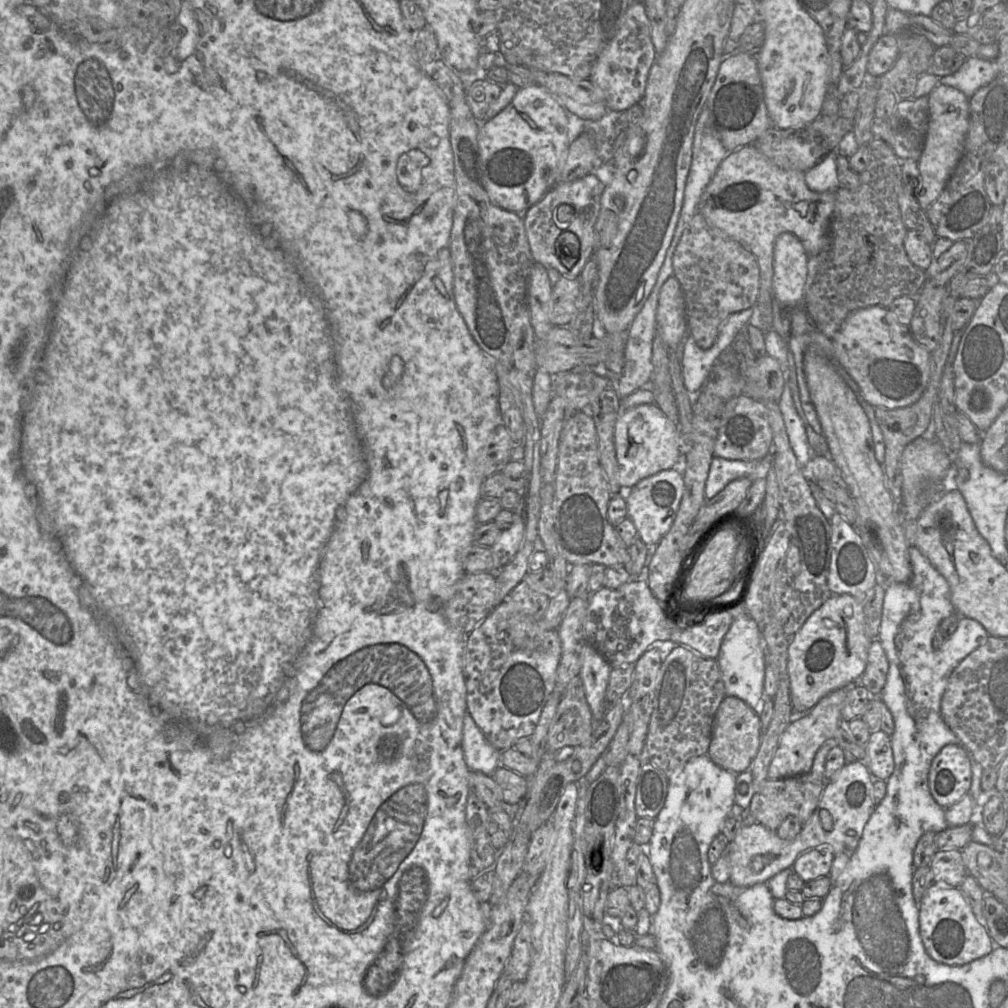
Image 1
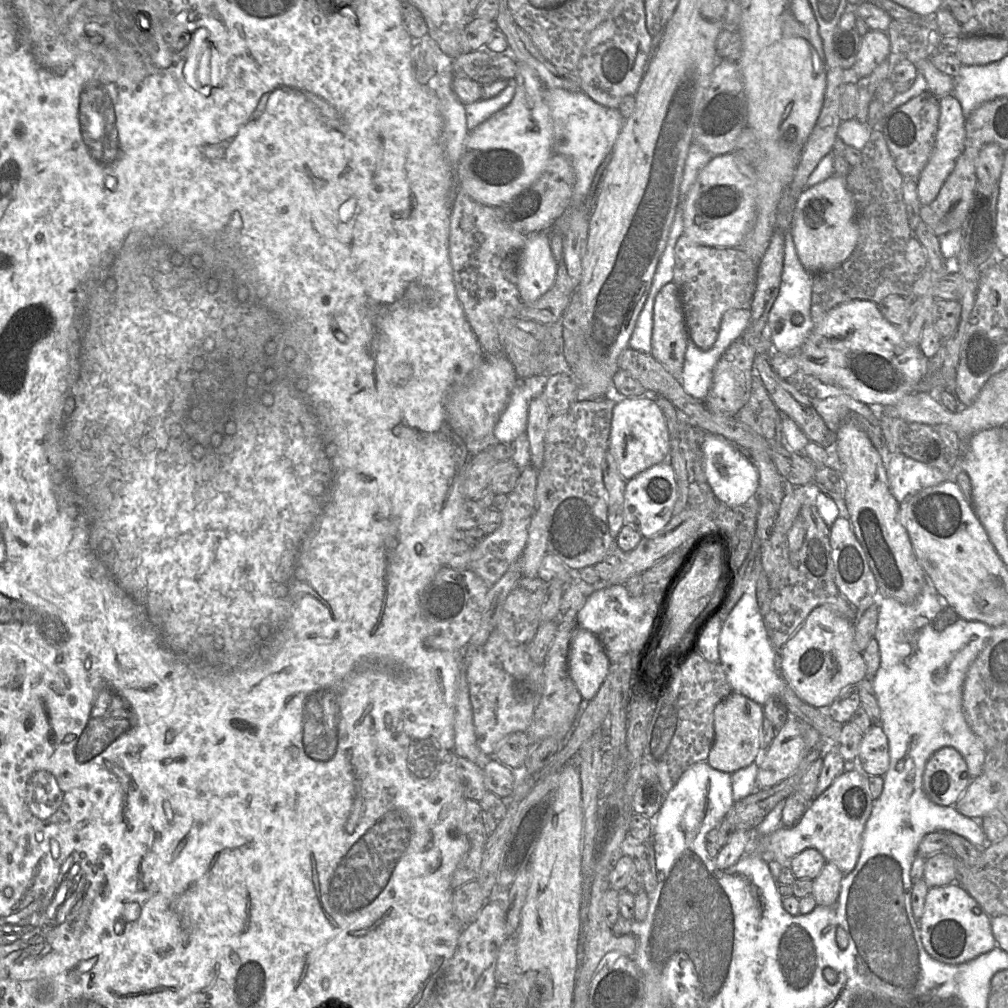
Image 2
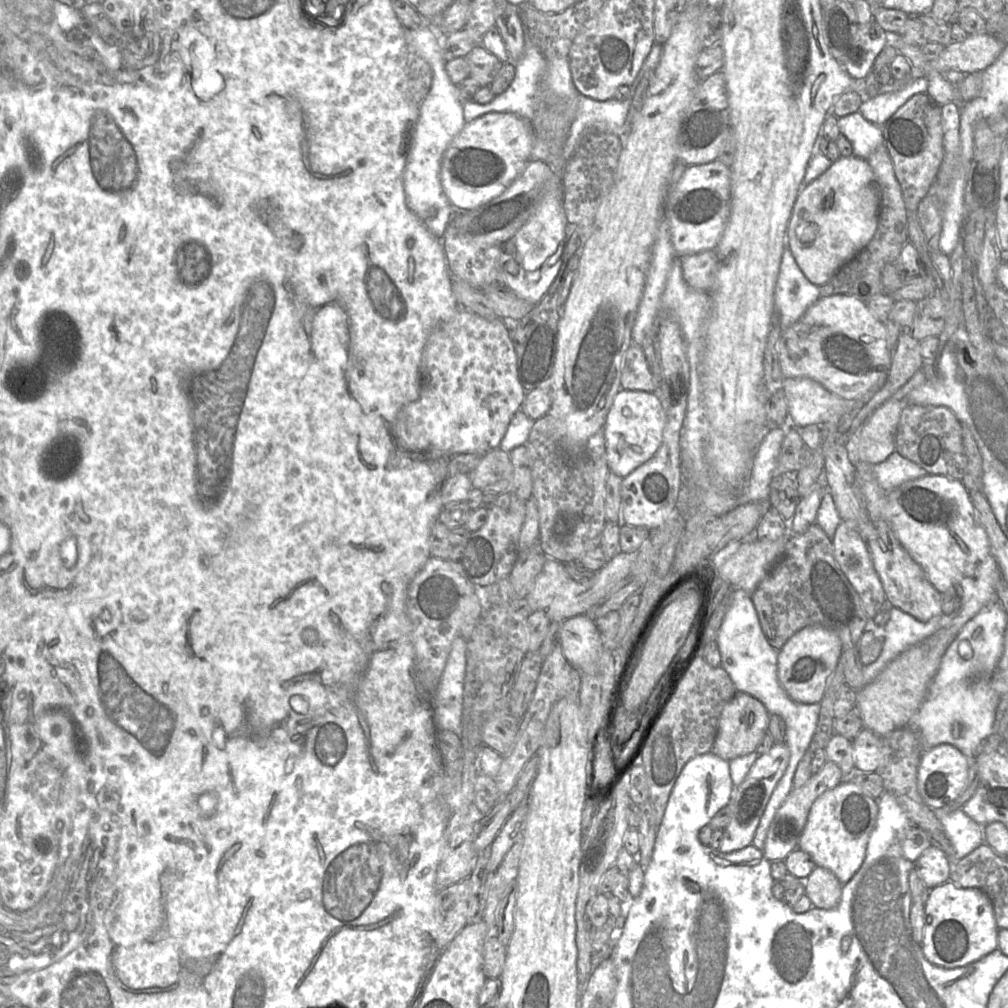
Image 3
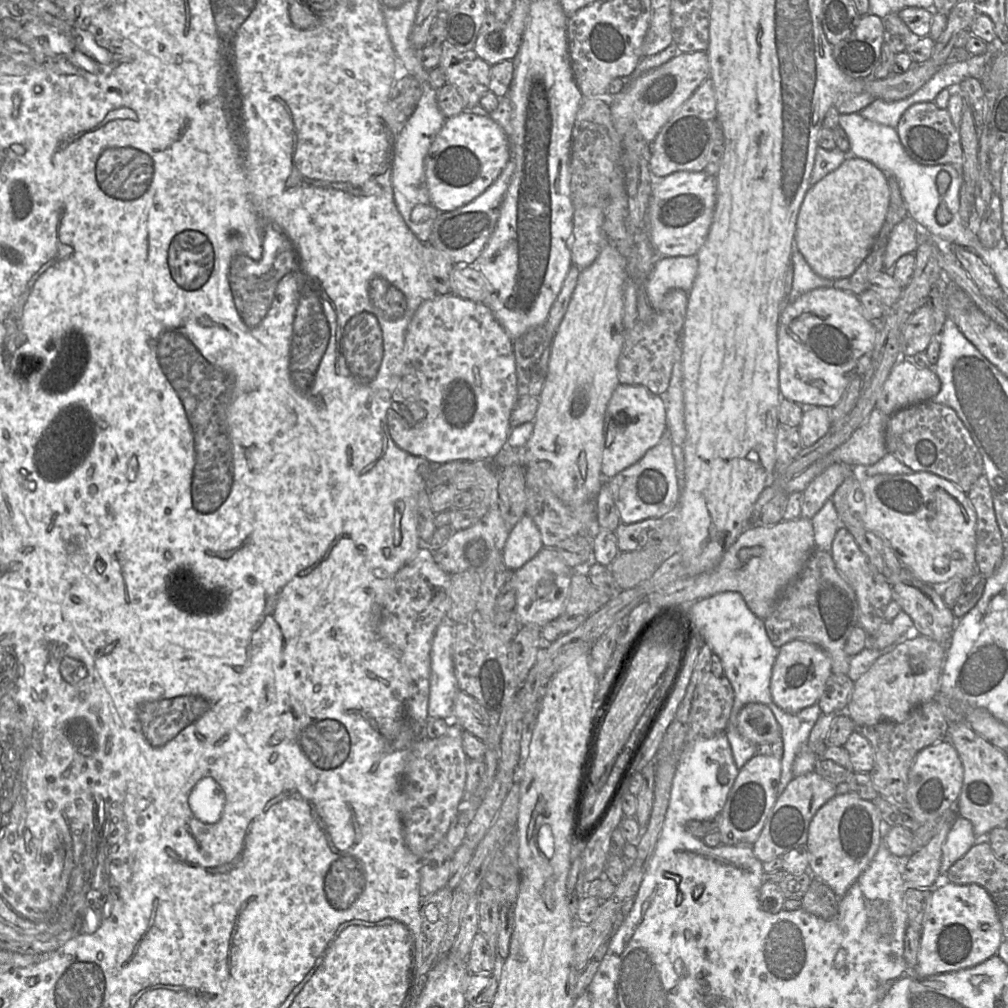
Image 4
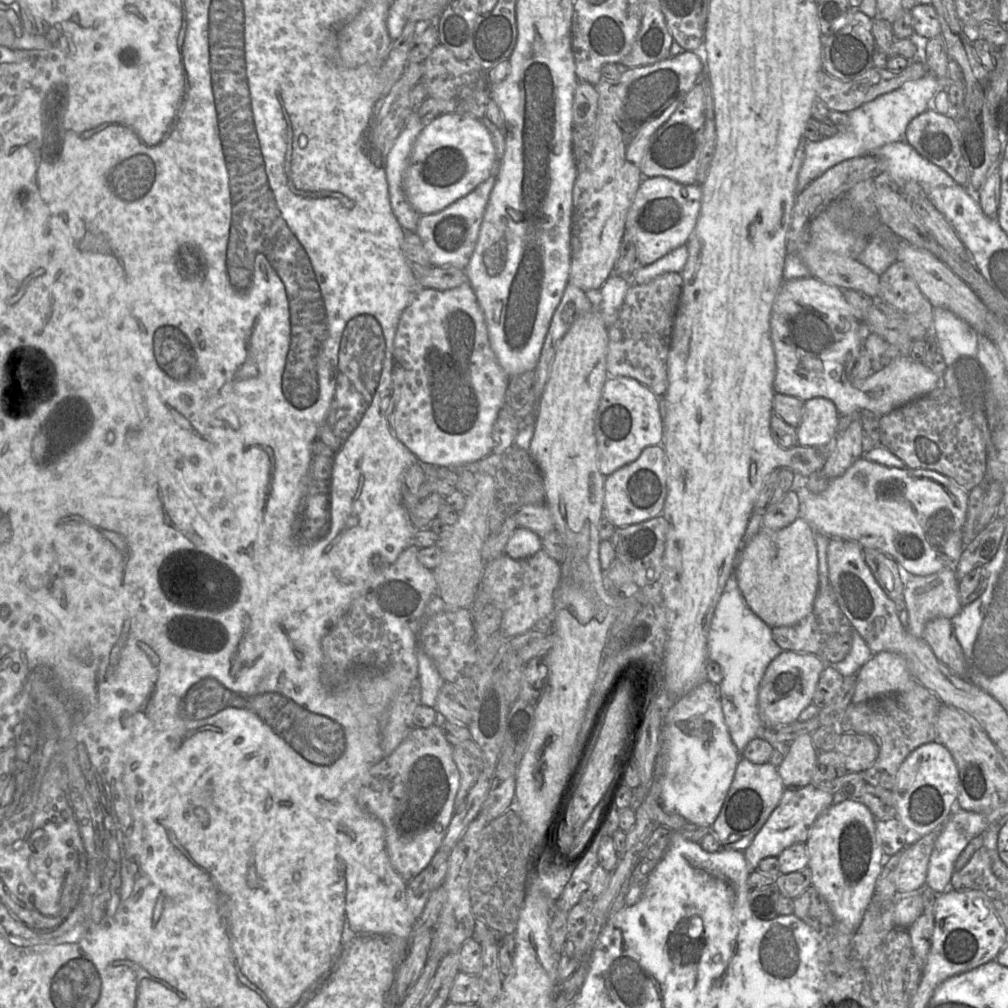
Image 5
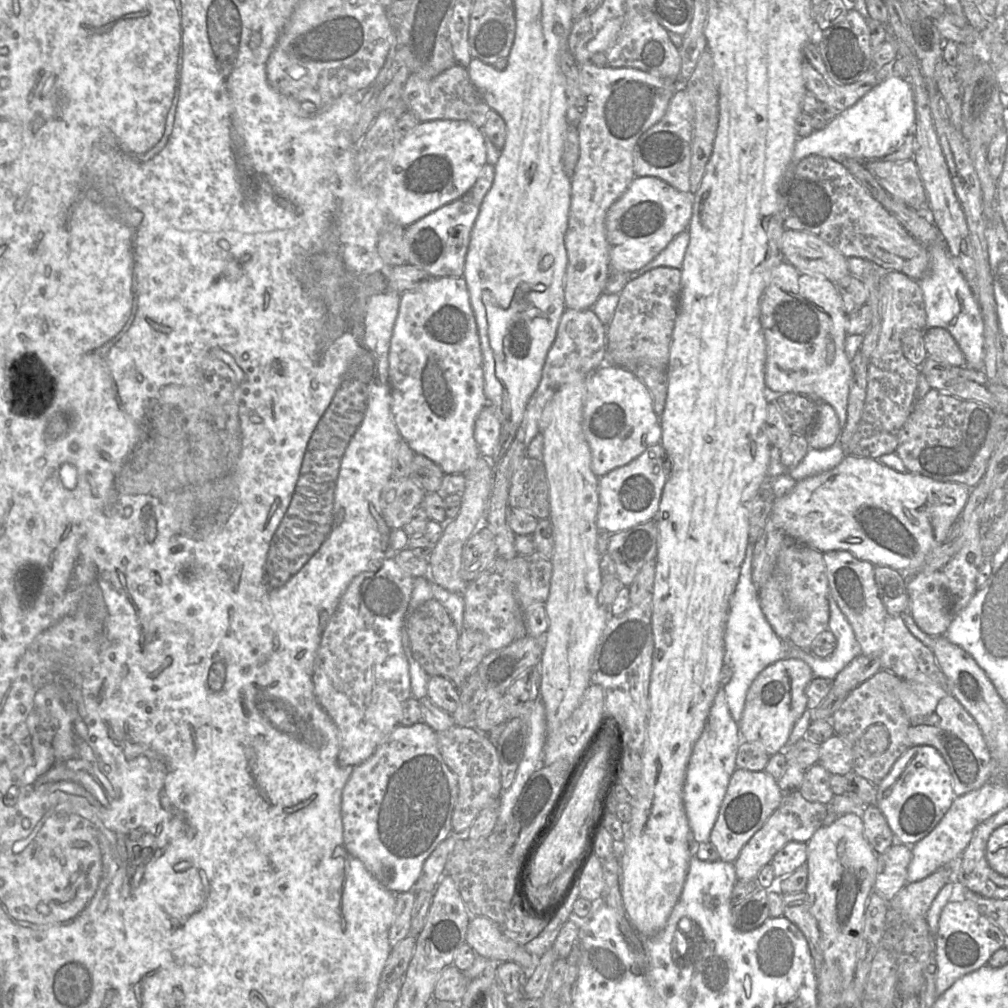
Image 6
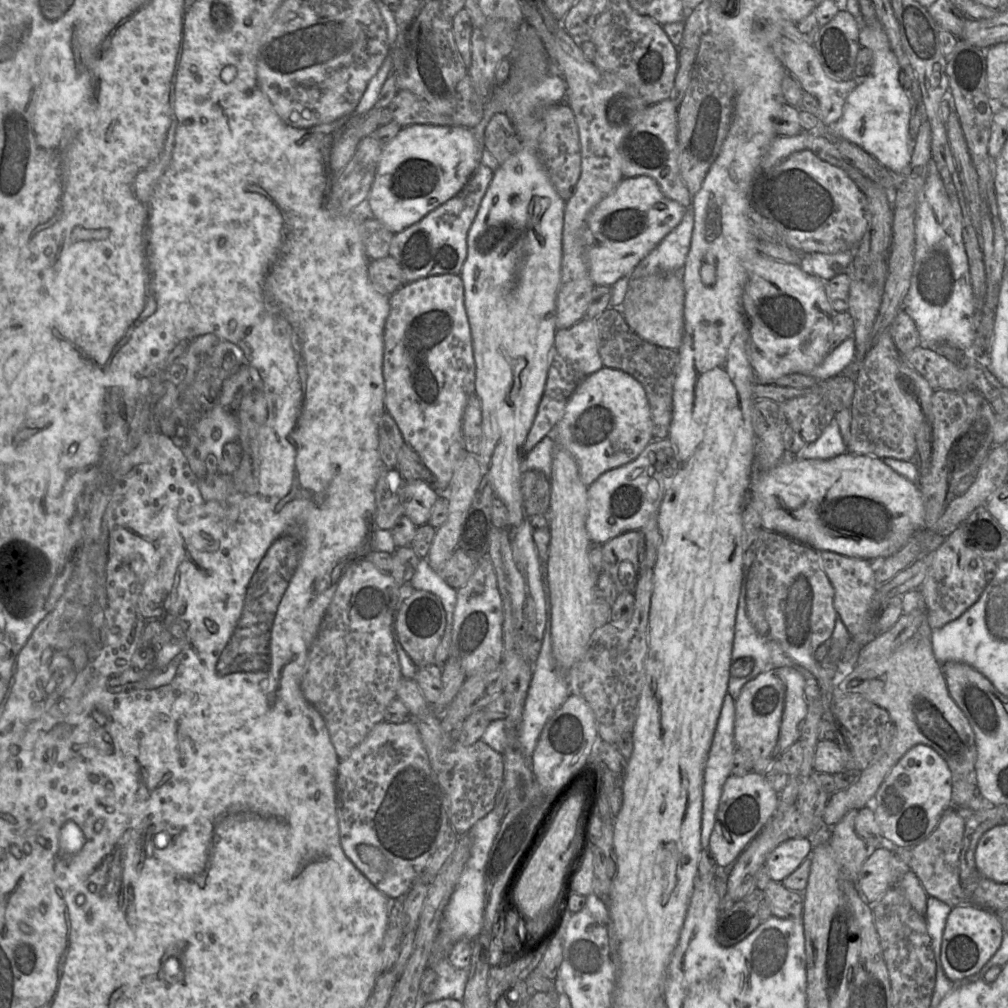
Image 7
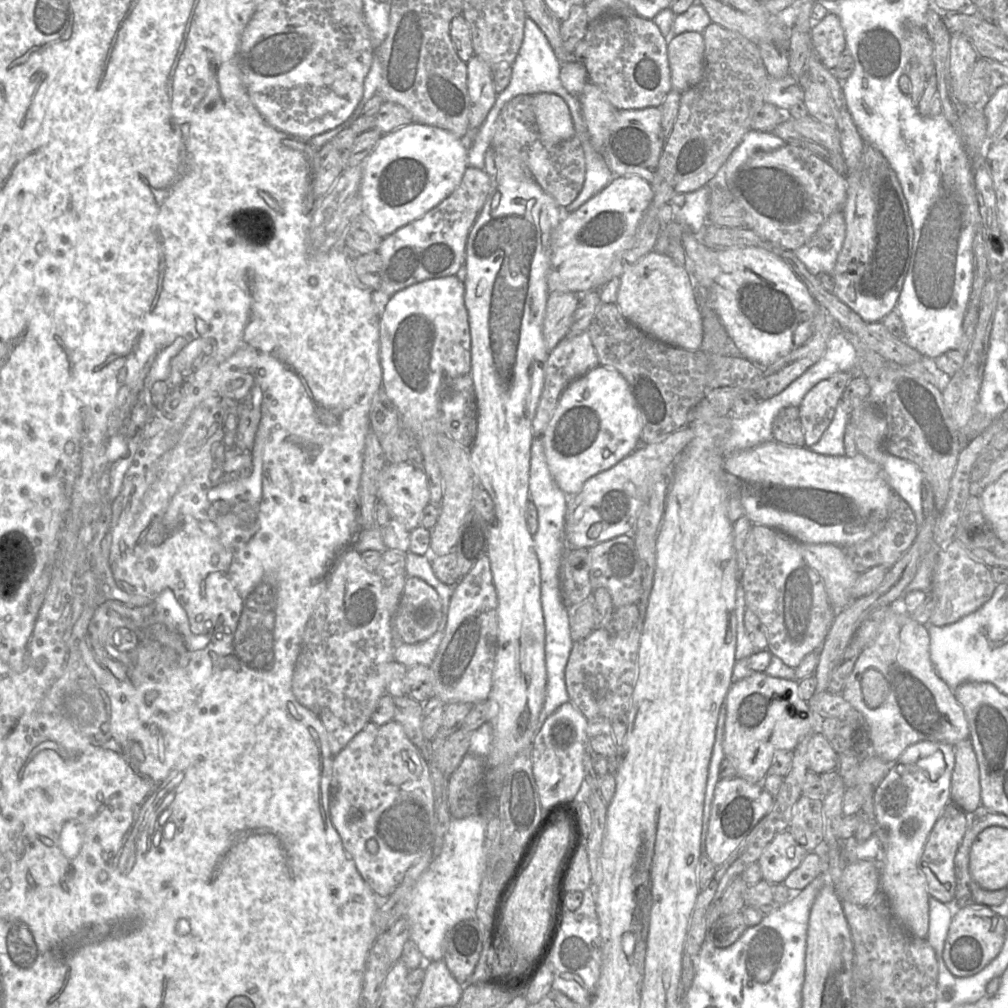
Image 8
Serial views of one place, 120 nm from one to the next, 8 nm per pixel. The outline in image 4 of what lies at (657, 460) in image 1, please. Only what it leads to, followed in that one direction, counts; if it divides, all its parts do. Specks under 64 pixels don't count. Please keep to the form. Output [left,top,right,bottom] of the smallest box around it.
[602,384,666,478]

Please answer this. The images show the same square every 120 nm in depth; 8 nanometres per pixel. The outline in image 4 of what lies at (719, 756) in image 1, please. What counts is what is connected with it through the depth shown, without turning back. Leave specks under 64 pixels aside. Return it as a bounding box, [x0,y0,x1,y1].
[737,703,781,744]

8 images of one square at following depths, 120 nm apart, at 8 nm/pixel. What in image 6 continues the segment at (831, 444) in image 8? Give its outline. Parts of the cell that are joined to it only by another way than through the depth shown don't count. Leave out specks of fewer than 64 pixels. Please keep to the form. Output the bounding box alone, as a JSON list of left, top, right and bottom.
[789,437,844,482]

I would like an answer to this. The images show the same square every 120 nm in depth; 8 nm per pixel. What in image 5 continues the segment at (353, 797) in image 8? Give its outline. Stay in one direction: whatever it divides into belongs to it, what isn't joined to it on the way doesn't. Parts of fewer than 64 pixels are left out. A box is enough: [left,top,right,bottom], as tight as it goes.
[357,723,460,883]

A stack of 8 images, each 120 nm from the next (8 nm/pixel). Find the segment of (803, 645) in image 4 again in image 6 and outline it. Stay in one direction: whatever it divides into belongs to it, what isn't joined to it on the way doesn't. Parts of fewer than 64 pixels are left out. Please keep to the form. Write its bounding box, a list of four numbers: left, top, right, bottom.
[739,657,813,756]

